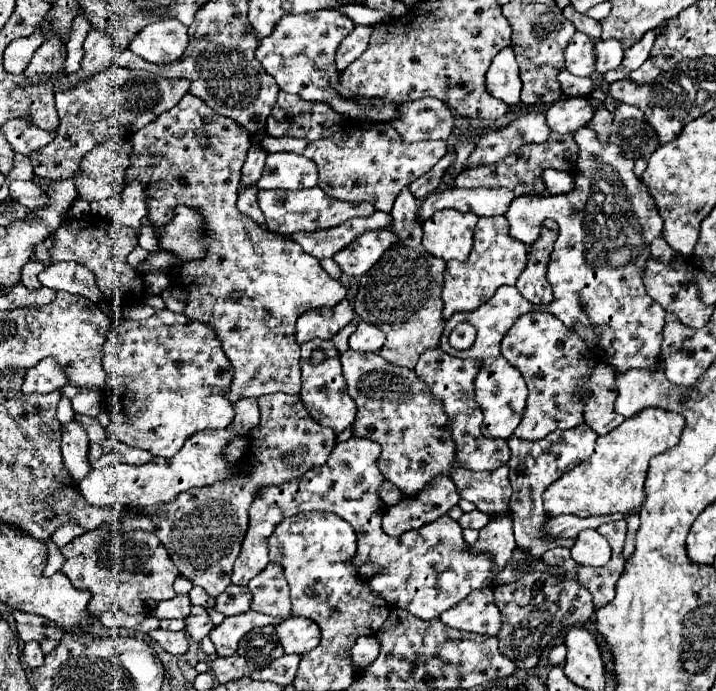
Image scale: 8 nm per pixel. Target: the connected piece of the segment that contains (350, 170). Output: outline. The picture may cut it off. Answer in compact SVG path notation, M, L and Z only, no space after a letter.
M357 123L353 127L341 129L327 139L307 141L293 137L271 137L265 135L259 139L265 153L299 153L317 163L319 169L319 187L335 199L341 201L371 201L377 211L391 213L393 203L403 187L407 187L417 177L431 171L437 161L447 153L445 141L419 141L403 143L401 135L387 123Z

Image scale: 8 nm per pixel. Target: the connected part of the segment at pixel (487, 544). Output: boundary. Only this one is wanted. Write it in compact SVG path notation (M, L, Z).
M509 515L495 517L487 523L487 527L479 533L479 539L469 545L471 553L485 553L495 561L495 573L501 571L513 557L515 549L515 539L513 539L513 523Z

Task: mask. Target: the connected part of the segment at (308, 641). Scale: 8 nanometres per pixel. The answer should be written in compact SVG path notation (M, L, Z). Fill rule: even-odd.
M287 617L277 627L277 635L281 637L281 645L285 653L297 653L303 655L311 649L315 649L321 641L321 631L317 623L313 623L307 617Z

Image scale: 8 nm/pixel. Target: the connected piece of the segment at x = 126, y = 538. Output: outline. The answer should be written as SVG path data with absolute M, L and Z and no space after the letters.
M95 529L75 537L61 549L67 563L63 565L63 573L71 579L73 587L85 589L91 593L89 615L99 617L105 611L123 611L127 615L151 615L159 601L167 601L175 595L173 581L179 577L177 567L167 555L163 543L147 531L111 531L111 529Z

